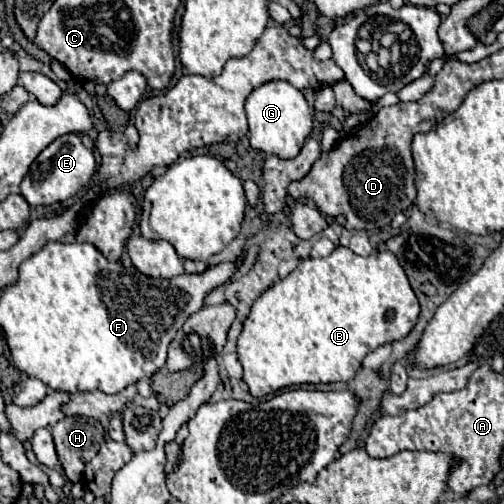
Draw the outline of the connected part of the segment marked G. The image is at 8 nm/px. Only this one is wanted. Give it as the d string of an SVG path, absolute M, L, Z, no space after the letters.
M272 80L252 90L246 98L246 116L250 126L250 146L280 158L294 158L312 132L312 114L304 94L284 80Z

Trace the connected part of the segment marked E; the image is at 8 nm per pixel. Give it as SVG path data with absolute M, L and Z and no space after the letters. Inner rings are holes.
M64 134L56 138L50 146L46 146L40 156L32 162L30 172L20 184L22 196L30 206L50 206L50 204L62 204L70 198L74 198L78 192L86 190L90 186L90 180L96 172L96 162L92 150L88 150L78 134Z

